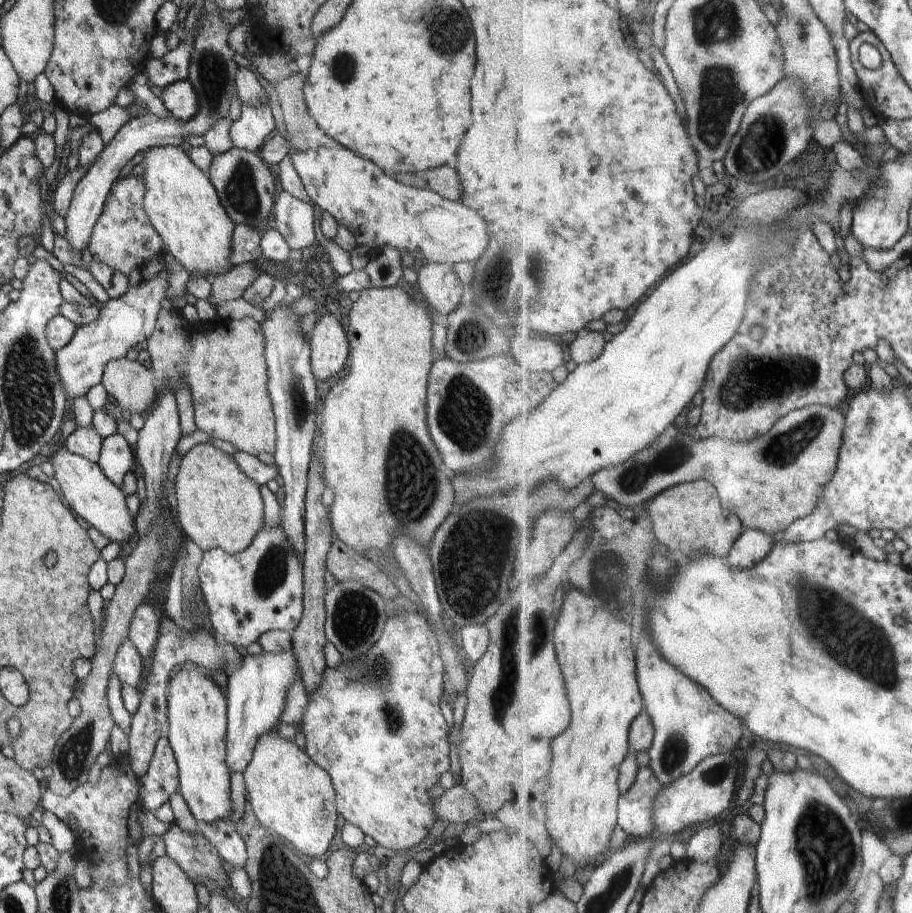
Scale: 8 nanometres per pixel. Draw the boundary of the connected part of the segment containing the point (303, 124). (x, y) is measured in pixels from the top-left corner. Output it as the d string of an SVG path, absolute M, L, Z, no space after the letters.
M304 74L294 75L286 78L275 86L279 104L284 118L284 126L290 132L289 144L294 144L298 150L306 148L336 148L338 142L330 136L308 114L304 100Z

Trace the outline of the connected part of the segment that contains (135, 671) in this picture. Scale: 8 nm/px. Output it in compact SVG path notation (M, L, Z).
M127 637L120 644L116 658L114 658L113 672L119 678L121 684L128 684L132 688L141 689L144 685L142 678L142 657L138 650Z

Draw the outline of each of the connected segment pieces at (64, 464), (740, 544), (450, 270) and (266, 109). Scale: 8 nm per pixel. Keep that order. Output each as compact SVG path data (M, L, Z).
M58 447L49 461L55 470L54 478L60 484L60 494L67 507L74 510L76 516L84 518L100 534L104 534L112 544L124 545L129 542L130 536L136 531L135 517L130 514L126 506L123 490L106 478L97 463L90 462L83 456L72 454L65 447Z
M745 529L729 556L730 564L742 570L754 568L771 555L774 547L773 536L762 530Z
M428 263L424 265L418 272L418 286L419 291L424 297L424 302L429 307L431 313L434 311L448 316L451 312L456 310L456 307L460 305L460 298L462 298L463 284L460 282L460 278L456 276L454 272L453 264L436 264Z
M244 104L240 118L230 126L229 139L234 148L258 154L263 142L274 128L274 118L269 104Z

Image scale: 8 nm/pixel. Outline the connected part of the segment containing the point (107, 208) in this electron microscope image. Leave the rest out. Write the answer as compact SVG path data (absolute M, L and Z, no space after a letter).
M132 173L116 178L116 182L110 188L110 194L106 196L103 211L98 217L87 246L96 262L102 262L112 270L122 272L126 278L133 270L143 269L153 256L164 254L163 240L154 230L144 210L145 182L143 175L134 176Z

